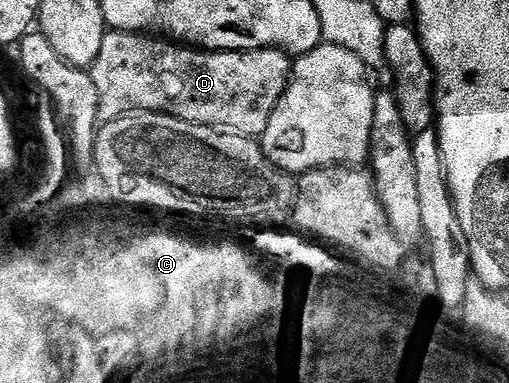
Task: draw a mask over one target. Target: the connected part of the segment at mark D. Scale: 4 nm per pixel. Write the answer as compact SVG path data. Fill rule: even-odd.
M106 31L92 68L88 69L97 94L97 118L102 125L134 112L163 112L176 119L209 128L219 128L240 136L260 138L271 122L279 98L283 98L291 75L291 57L279 48L256 48L246 52L211 52L154 38L140 32Z

